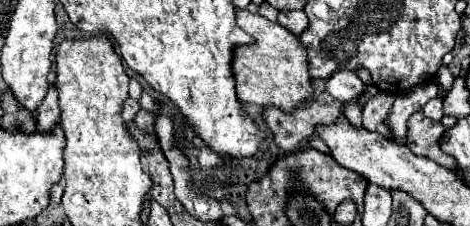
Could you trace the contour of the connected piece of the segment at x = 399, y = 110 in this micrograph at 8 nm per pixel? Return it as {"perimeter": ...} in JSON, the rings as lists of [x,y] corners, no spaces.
{"perimeter":[[[427,81],[427,83],[419,83],[419,87],[411,87],[411,91],[397,95],[393,109],[387,117],[389,129],[393,133],[393,139],[397,139],[399,143],[403,141],[403,137],[395,137],[395,135],[405,135],[407,131],[407,121],[413,113],[421,111],[423,105],[435,97],[441,97],[441,89],[437,83]]]}

